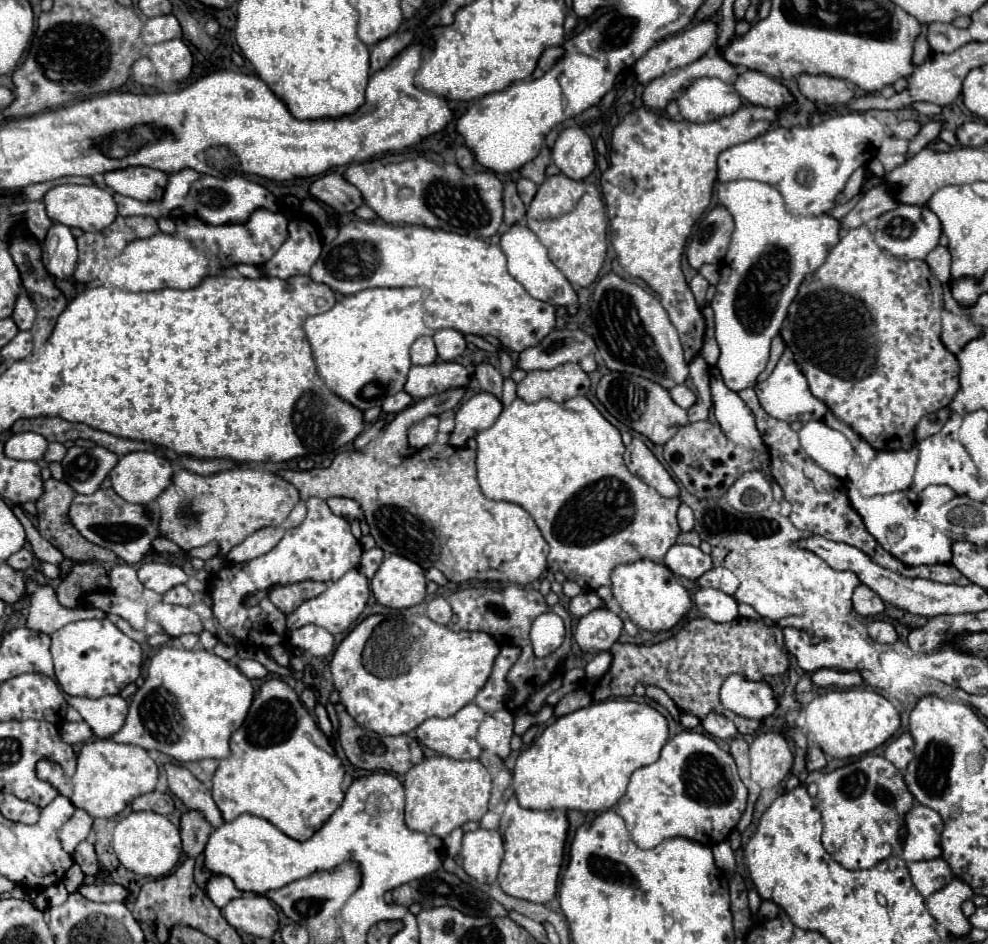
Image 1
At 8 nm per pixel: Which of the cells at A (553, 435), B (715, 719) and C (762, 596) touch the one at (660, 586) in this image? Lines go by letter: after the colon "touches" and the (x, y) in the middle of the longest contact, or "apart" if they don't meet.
A: touches (633, 562)
B: apart
C: apart

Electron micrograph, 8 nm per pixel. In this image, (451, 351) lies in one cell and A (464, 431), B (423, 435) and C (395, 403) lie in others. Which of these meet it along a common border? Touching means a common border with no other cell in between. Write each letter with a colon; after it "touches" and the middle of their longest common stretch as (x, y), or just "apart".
A: apart
B: apart
C: apart

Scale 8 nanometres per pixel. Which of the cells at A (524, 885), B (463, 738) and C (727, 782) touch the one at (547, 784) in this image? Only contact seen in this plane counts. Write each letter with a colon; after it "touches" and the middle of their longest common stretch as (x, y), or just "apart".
A: touches (535, 809)
B: apart
C: touches (639, 768)

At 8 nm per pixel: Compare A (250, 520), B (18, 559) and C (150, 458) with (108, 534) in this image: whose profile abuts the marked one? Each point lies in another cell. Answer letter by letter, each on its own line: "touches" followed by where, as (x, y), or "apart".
A: touches (159, 523)
B: apart
C: touches (126, 500)

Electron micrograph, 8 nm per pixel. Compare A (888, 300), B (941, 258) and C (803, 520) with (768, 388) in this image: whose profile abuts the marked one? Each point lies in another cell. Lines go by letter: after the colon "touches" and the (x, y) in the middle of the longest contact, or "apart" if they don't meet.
A: touches (806, 378)
B: apart
C: touches (764, 408)

